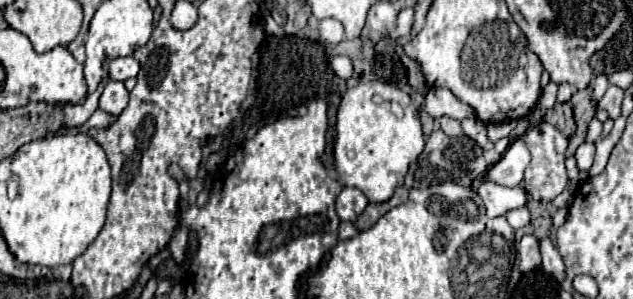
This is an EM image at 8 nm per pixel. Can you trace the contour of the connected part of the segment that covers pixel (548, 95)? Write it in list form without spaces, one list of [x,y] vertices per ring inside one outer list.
[[[552,81],[542,89],[540,105],[542,105],[544,109],[552,109],[552,107],[554,107],[554,103],[556,103],[556,91],[558,91],[558,85],[552,83]]]

